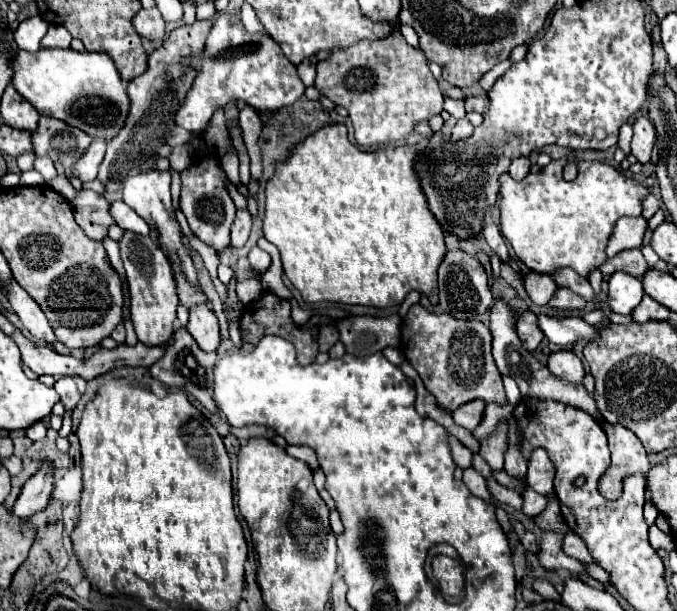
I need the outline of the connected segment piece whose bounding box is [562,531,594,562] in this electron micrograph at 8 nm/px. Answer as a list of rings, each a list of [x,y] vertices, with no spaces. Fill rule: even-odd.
[[[572,531],[564,537],[562,549],[568,556],[582,562],[594,562],[585,542]]]

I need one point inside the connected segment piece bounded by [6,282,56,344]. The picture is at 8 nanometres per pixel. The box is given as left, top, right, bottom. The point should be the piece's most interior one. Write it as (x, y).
(33, 318)

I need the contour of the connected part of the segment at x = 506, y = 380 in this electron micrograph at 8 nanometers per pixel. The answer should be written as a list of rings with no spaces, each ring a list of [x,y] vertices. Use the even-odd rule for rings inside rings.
[[[502,376],[502,381],[508,401],[514,405],[518,404],[522,400],[522,396],[516,382],[507,376]]]

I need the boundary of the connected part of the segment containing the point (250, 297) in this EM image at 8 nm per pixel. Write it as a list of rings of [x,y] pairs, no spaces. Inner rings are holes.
[[[250,278],[250,280],[242,280],[242,282],[238,282],[236,292],[238,292],[240,302],[242,302],[242,304],[248,304],[248,302],[254,302],[256,298],[260,298],[260,296],[264,294],[264,288],[262,288],[260,280]]]

